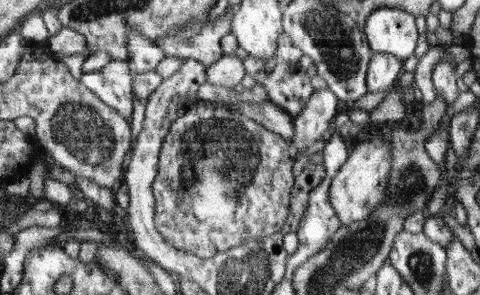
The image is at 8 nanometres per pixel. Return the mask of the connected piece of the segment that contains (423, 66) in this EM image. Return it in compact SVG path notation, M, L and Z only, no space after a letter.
M429 48L418 58L413 71L412 85L421 91L421 104L430 104L435 99L436 90L433 87L432 72L433 67L437 66L441 59L447 61L445 49L439 48Z

